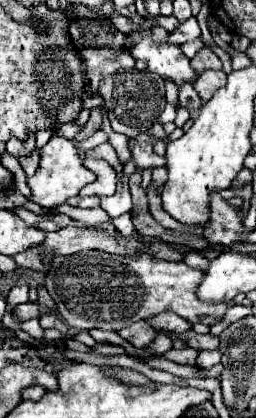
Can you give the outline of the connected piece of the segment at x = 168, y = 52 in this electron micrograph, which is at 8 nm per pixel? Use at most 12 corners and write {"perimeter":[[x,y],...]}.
{"perimeter":[[133,29],[129,53],[177,85],[197,79],[175,43],[155,43],[151,29]]}

